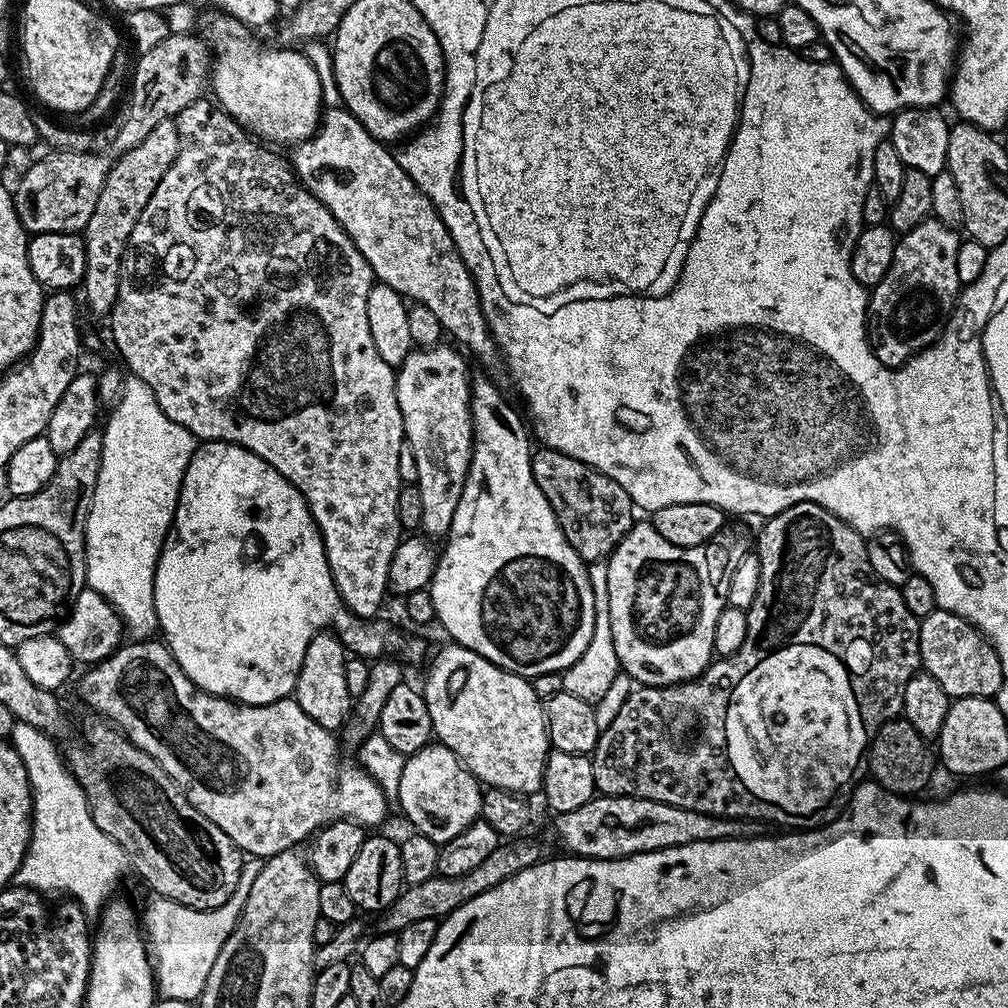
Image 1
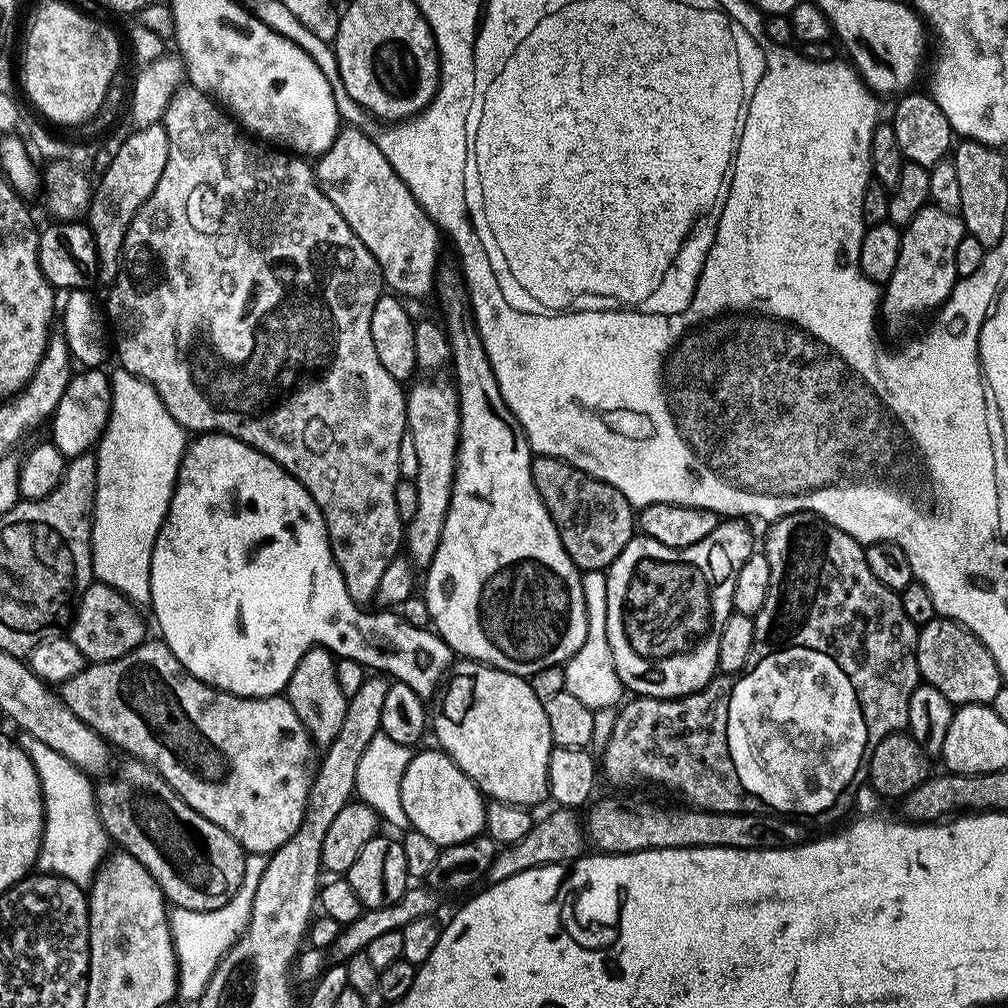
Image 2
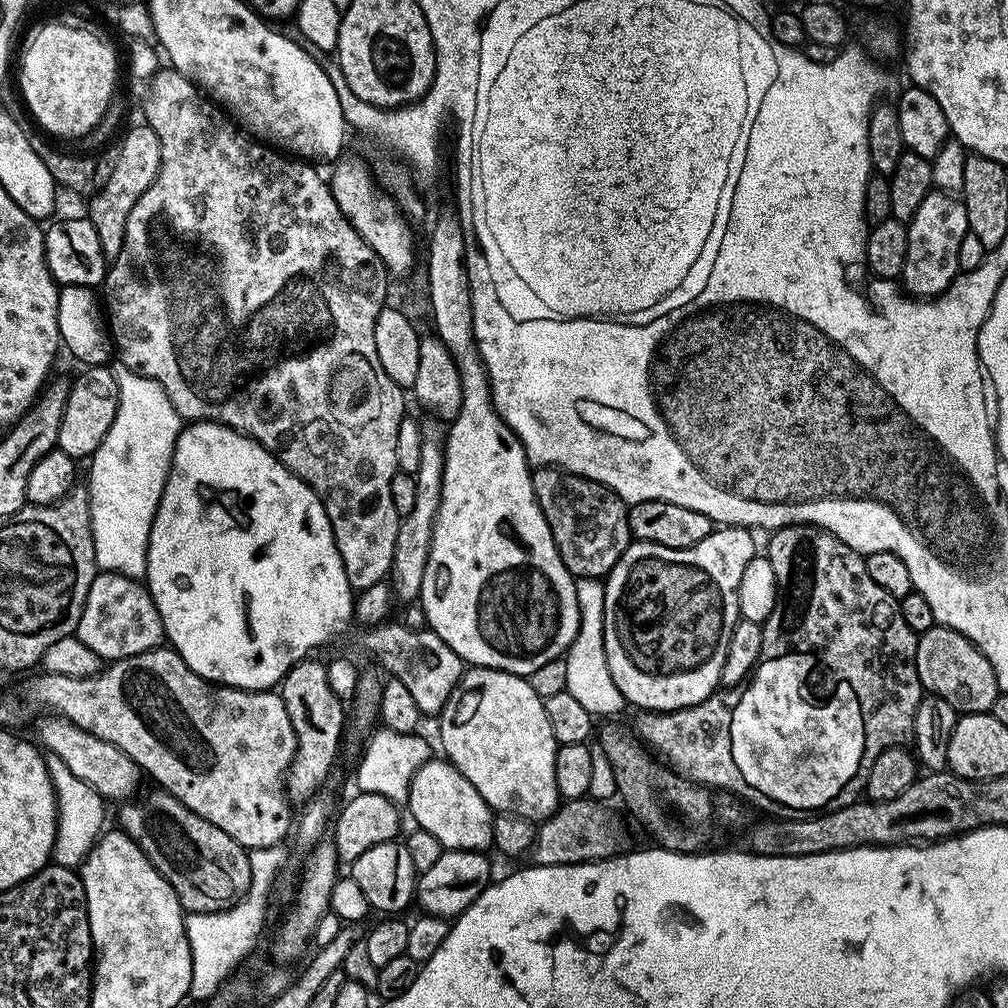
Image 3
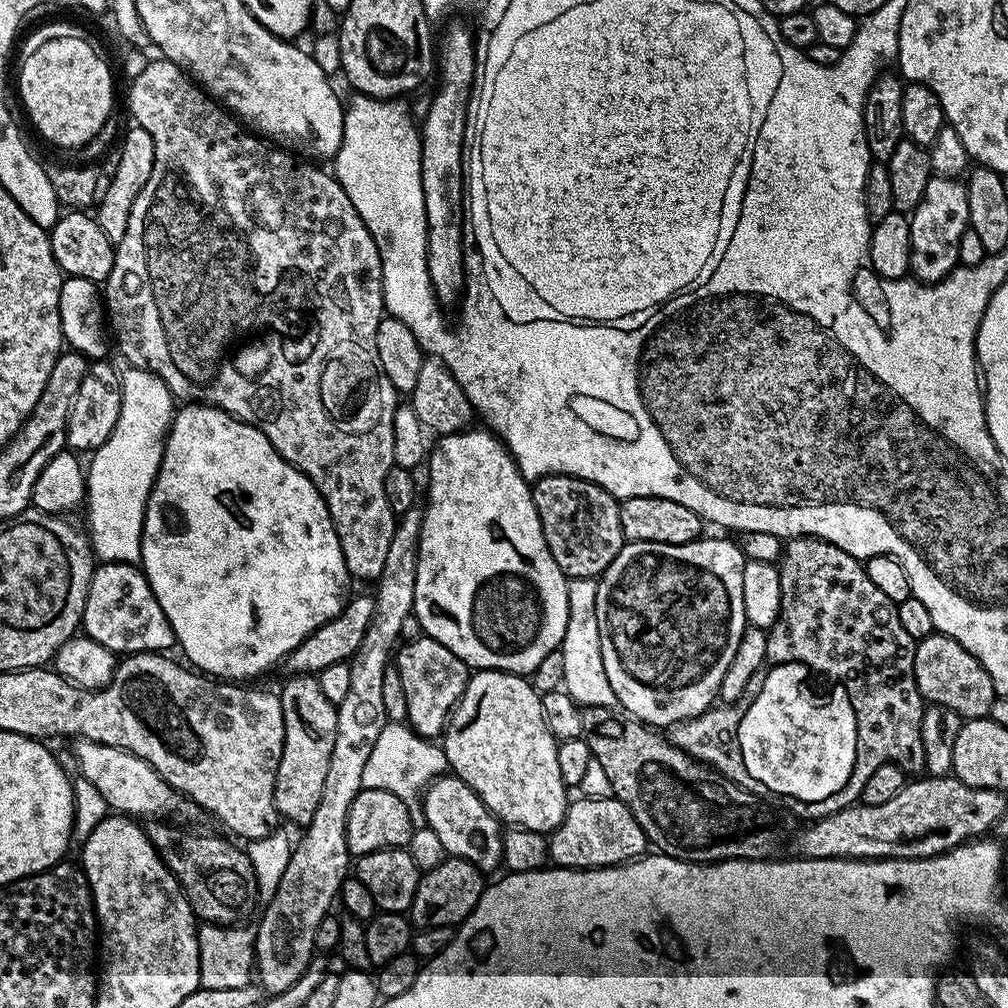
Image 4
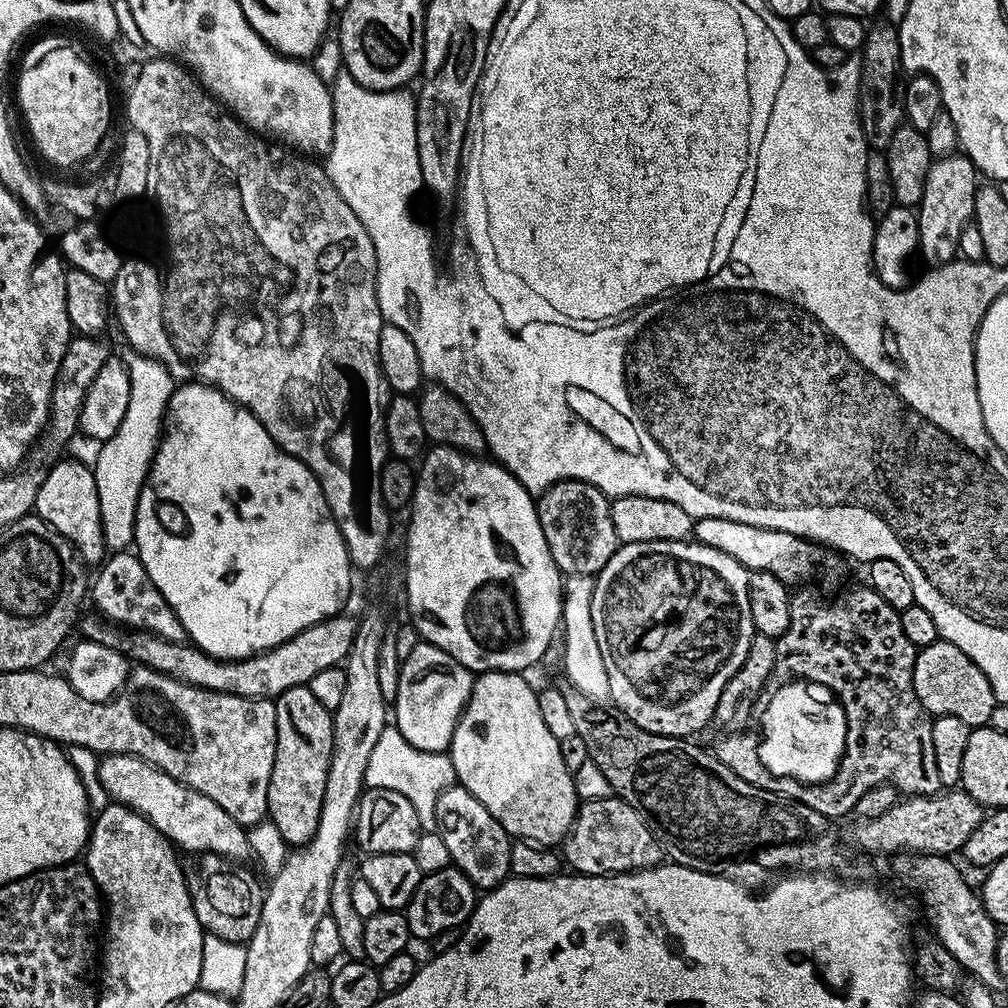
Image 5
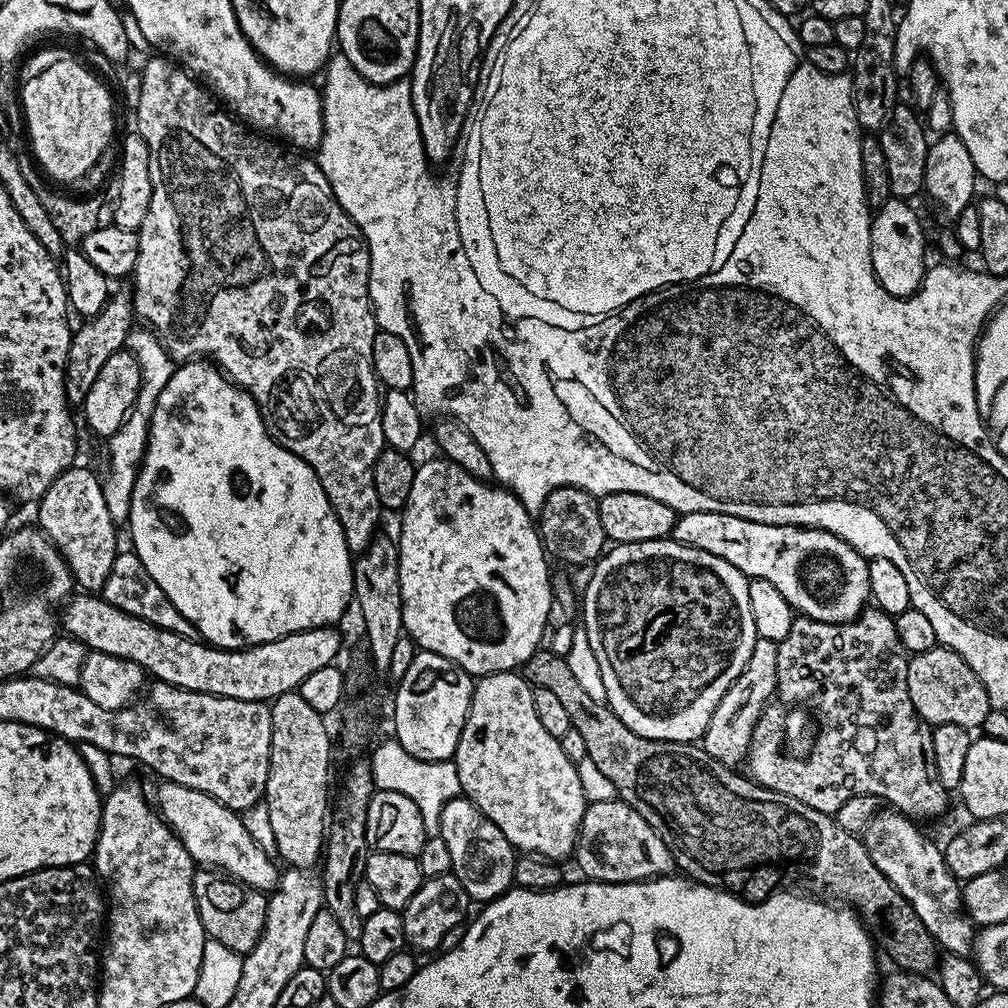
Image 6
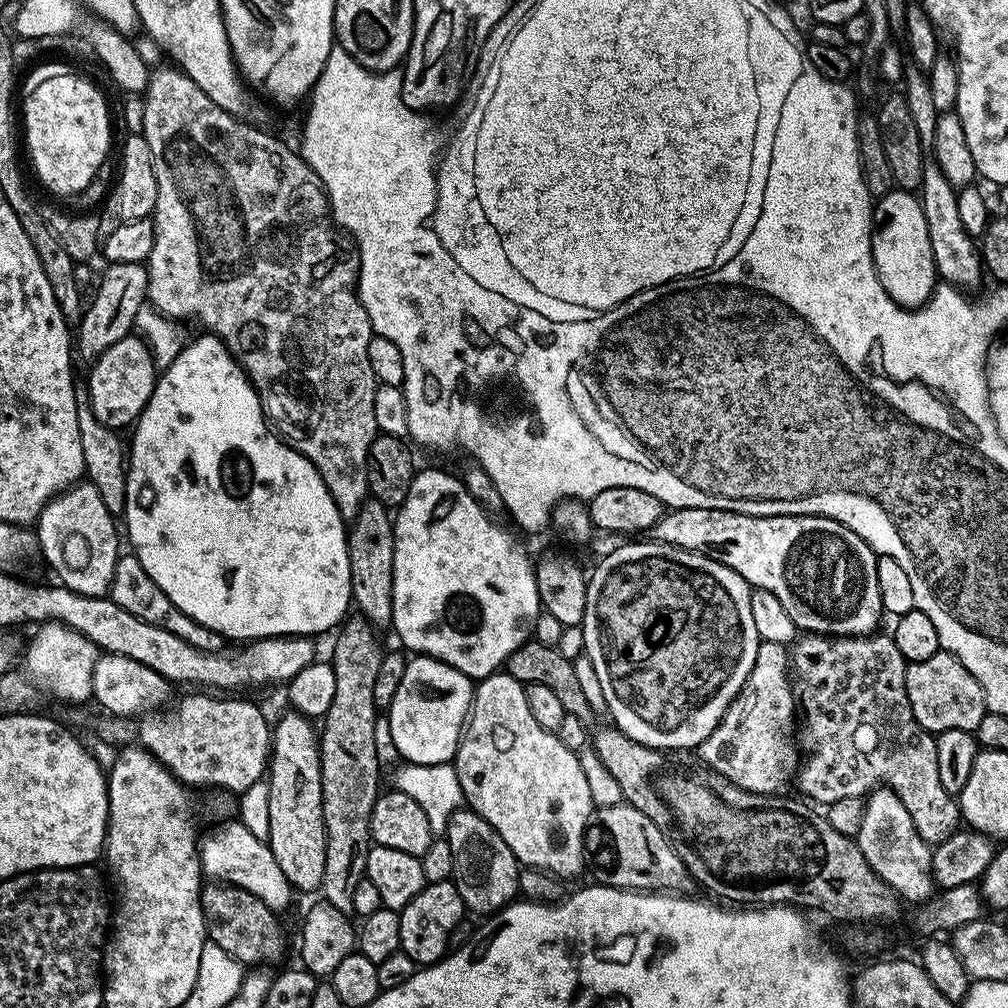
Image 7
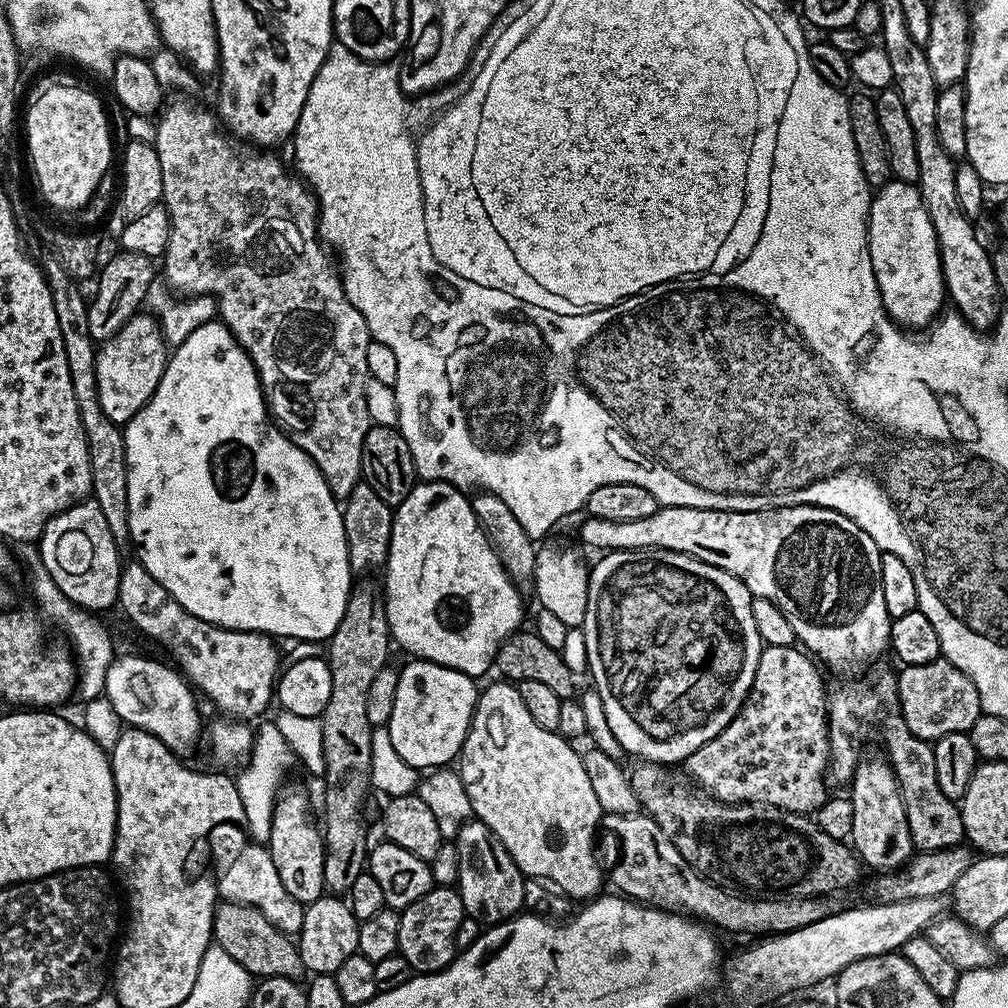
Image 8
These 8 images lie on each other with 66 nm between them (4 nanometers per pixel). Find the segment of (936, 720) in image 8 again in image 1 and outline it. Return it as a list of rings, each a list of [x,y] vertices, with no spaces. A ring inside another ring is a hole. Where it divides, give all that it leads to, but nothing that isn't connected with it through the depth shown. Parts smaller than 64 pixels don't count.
[[[937,608],[920,620],[920,662],[950,698],[995,697],[1006,679],[996,649],[984,633],[966,618]]]

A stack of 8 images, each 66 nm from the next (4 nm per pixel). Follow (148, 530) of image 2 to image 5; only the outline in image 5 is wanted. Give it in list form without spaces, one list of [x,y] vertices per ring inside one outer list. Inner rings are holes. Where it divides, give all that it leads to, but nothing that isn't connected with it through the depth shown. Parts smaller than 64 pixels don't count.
[[[125,347],[123,351],[122,359],[130,374],[130,403],[126,405],[122,426],[118,426],[112,437],[99,445],[100,453],[94,463],[104,542],[112,550],[127,549],[136,539],[138,494],[160,443],[164,411],[168,408],[173,390],[178,387],[164,363],[155,356],[143,356],[130,347]]]

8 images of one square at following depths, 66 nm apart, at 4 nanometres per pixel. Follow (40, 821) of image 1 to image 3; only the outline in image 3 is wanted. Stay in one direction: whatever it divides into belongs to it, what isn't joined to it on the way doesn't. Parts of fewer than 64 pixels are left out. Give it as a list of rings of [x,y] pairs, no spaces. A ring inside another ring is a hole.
[[[54,755],[47,757],[48,773],[56,788],[56,845],[52,847],[55,863],[76,868],[84,863],[88,852],[96,844],[98,837],[105,831],[104,807],[106,801],[82,778],[72,773],[62,758]]]

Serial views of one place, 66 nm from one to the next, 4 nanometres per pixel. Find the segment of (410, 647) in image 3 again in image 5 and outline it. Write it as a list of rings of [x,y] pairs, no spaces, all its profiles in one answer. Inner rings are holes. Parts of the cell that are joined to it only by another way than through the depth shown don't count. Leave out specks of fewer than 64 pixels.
[[[419,642],[402,664],[398,694],[394,701],[394,725],[402,737],[418,750],[447,753],[474,683],[473,673],[446,650]]]

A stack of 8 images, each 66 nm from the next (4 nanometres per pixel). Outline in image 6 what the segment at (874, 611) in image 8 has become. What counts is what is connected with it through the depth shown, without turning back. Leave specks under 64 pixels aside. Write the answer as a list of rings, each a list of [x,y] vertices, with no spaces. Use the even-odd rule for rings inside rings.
[[[685,512],[677,515],[671,539],[691,548],[706,550],[706,554],[726,558],[730,566],[742,570],[744,575],[751,579],[774,582],[774,587],[782,593],[782,598],[790,602],[793,613],[818,622],[844,624],[855,620],[864,611],[872,595],[866,557],[851,548],[842,538],[827,532],[825,528],[763,524],[721,512]]]

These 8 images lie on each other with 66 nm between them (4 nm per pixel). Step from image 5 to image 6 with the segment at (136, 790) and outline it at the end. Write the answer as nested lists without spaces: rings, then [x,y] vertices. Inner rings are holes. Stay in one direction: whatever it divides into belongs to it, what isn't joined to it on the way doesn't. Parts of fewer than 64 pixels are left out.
[[[160,780],[157,783],[156,788],[156,800],[154,796],[154,804],[158,809],[160,817],[163,818],[164,821],[168,823],[168,827],[172,829],[173,832],[176,833],[176,836],[182,842],[182,846],[186,846],[186,850],[192,856],[193,861],[197,865],[207,866],[212,870],[219,870],[229,876],[234,880],[241,880],[246,886],[250,886],[251,888],[257,888],[259,892],[268,894],[271,893],[272,889],[276,887],[276,883],[280,881],[282,872],[281,869],[276,869],[277,861],[273,859],[273,857],[266,850],[262,850],[262,846],[258,846],[258,842],[254,842],[254,838],[250,838],[250,830],[246,830],[246,826],[244,825],[244,818],[241,813],[235,812],[232,808],[227,808],[222,802],[218,802],[213,798],[210,794],[202,794],[202,790],[190,790],[190,786],[182,786],[181,784],[175,784],[174,782],[170,782],[169,780]]]

